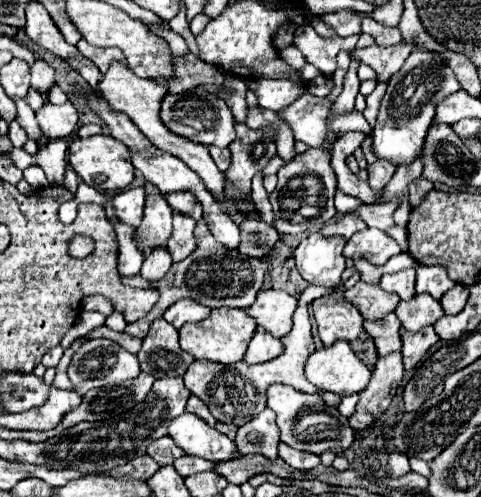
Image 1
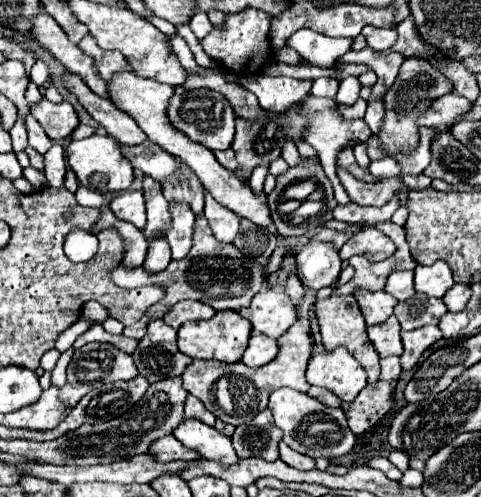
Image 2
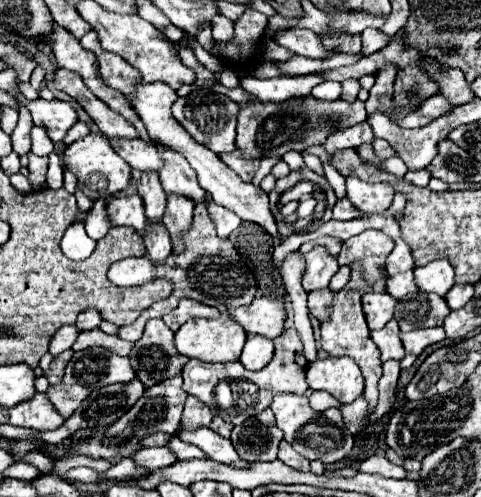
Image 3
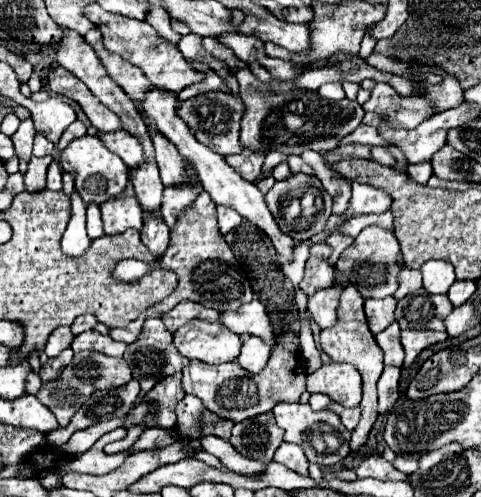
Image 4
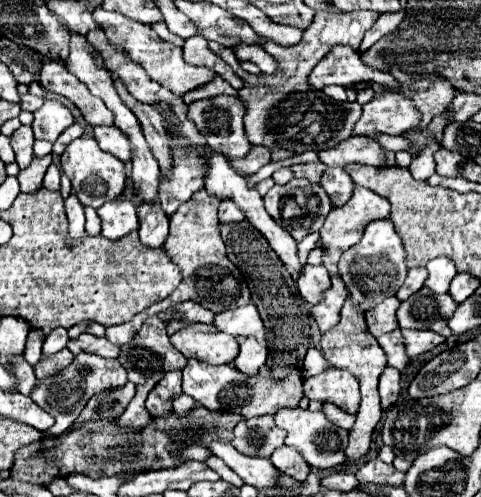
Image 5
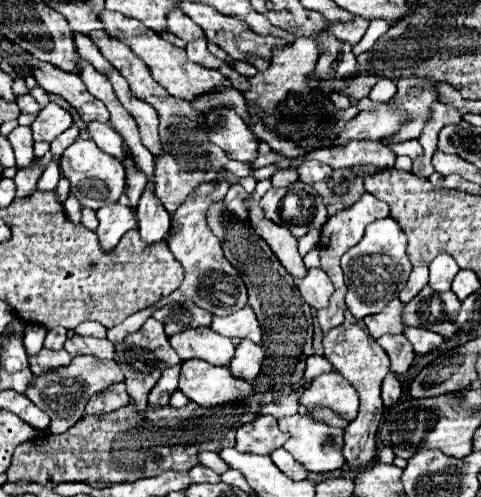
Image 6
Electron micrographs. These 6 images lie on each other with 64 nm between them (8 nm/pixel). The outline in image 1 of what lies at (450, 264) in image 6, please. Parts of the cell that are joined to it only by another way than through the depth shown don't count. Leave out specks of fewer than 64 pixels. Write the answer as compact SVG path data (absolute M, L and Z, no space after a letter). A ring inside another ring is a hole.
M416 266L416 292L428 292L430 296L434 296L436 300L440 300L450 288L454 286L454 282L448 278L448 272L444 270L444 266Z

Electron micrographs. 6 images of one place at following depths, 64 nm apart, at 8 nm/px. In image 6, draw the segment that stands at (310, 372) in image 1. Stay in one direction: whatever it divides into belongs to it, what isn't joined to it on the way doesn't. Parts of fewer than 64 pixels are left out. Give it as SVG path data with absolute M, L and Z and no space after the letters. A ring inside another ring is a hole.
M328 372L318 376L312 382L312 386L304 388L300 404L306 408L312 406L330 408L348 422L352 422L358 414L356 390L338 372Z

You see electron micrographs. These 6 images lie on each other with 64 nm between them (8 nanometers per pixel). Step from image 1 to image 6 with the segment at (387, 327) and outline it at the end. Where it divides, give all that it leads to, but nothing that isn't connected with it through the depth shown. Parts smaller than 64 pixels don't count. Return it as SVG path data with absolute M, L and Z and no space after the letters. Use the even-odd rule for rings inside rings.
M386 334L382 338L378 338L378 344L384 348L384 352L388 354L392 366L390 370L394 374L406 374L408 368L412 366L412 360L414 360L414 350L412 350L412 344L408 342L408 338L404 334Z

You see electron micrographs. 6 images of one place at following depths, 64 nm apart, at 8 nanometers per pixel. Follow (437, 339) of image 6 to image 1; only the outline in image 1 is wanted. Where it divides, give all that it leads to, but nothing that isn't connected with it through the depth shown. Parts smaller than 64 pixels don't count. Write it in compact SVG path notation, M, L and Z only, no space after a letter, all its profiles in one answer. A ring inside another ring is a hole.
M426 326L418 332L408 332L408 330L400 330L400 336L402 336L402 360L404 360L404 368L406 370L412 370L420 360L422 356L430 350L430 346L434 346L440 338L438 334L434 332L434 326Z

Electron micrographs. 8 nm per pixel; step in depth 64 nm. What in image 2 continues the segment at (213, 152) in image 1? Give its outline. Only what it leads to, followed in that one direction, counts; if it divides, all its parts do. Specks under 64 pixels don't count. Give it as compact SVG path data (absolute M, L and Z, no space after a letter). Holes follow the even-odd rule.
M232 148L226 150L226 152L214 152L214 156L216 156L216 160L218 160L224 168L228 168L228 170L232 170L232 172L240 170L240 166L238 166L238 162L236 162L236 154L234 154Z

